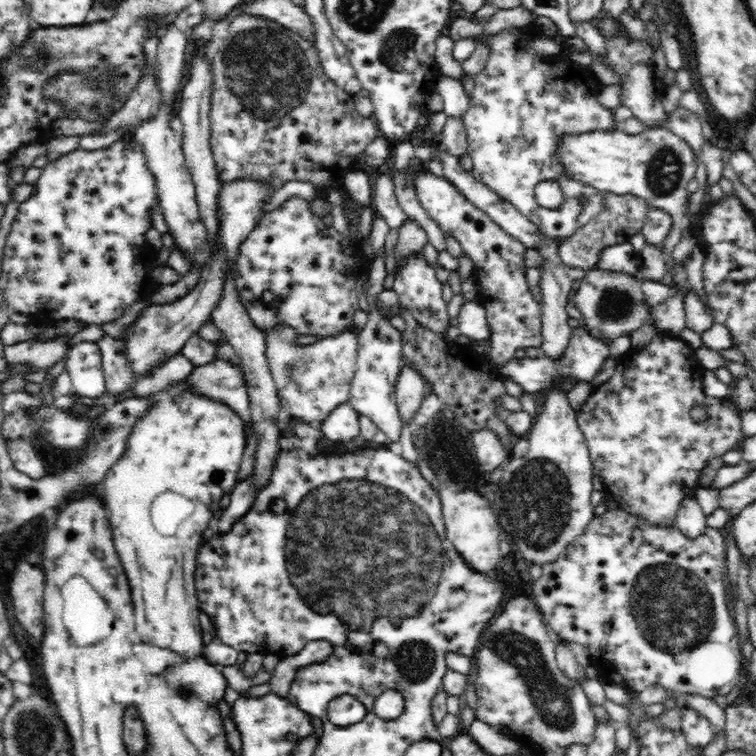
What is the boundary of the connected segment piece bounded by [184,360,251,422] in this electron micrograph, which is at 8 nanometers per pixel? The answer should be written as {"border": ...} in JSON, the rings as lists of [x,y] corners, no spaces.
{"border":[[[216,360],[196,366],[184,383],[200,395],[226,403],[236,415],[248,422],[251,414],[242,368],[224,360]]]}

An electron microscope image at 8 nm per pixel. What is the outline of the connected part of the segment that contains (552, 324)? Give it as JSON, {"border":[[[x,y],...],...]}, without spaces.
{"border":[[[542,234],[541,245],[535,248],[543,258],[543,263],[538,268],[542,280],[540,280],[539,293],[536,295],[543,311],[543,321],[541,322],[543,341],[540,348],[548,358],[556,359],[556,361],[560,361],[561,356],[564,355],[573,330],[569,324],[568,312],[566,312],[566,304],[568,304],[570,292],[572,292],[572,285],[577,280],[582,280],[587,273],[582,268],[566,266],[558,254],[558,244],[559,240]]]}

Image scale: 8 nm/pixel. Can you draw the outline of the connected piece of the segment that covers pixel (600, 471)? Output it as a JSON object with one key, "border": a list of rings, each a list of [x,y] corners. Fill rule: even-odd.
{"border":[[[657,334],[652,338],[650,344],[646,348],[640,351],[627,351],[622,357],[618,359],[618,364],[614,370],[614,376],[610,380],[606,381],[606,384],[602,384],[590,398],[588,402],[582,405],[580,412],[578,412],[578,425],[580,431],[585,437],[585,441],[589,450],[590,459],[592,459],[592,472],[598,474],[604,484],[608,486],[610,495],[614,496],[614,500],[618,502],[624,512],[632,514],[632,516],[640,517],[642,520],[648,521],[648,524],[670,526],[673,525],[677,510],[679,509],[680,502],[686,500],[688,496],[692,496],[696,492],[696,484],[698,484],[698,478],[700,478],[700,472],[706,468],[708,460],[710,458],[716,458],[716,456],[722,456],[729,450],[734,450],[744,437],[742,437],[742,412],[736,410],[725,398],[712,398],[704,392],[703,378],[705,369],[700,365],[696,356],[694,356],[694,349],[690,346],[686,346],[684,341],[678,337],[666,336],[663,334]],[[697,404],[704,405],[706,407],[705,422],[695,422],[691,417],[690,411],[693,406]]]}

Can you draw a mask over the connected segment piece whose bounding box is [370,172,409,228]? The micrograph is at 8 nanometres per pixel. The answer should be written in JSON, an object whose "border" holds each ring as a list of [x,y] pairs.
{"border":[[[378,172],[371,178],[370,183],[373,208],[386,220],[390,228],[401,228],[409,216],[402,210],[396,198],[392,179],[386,174]]]}

